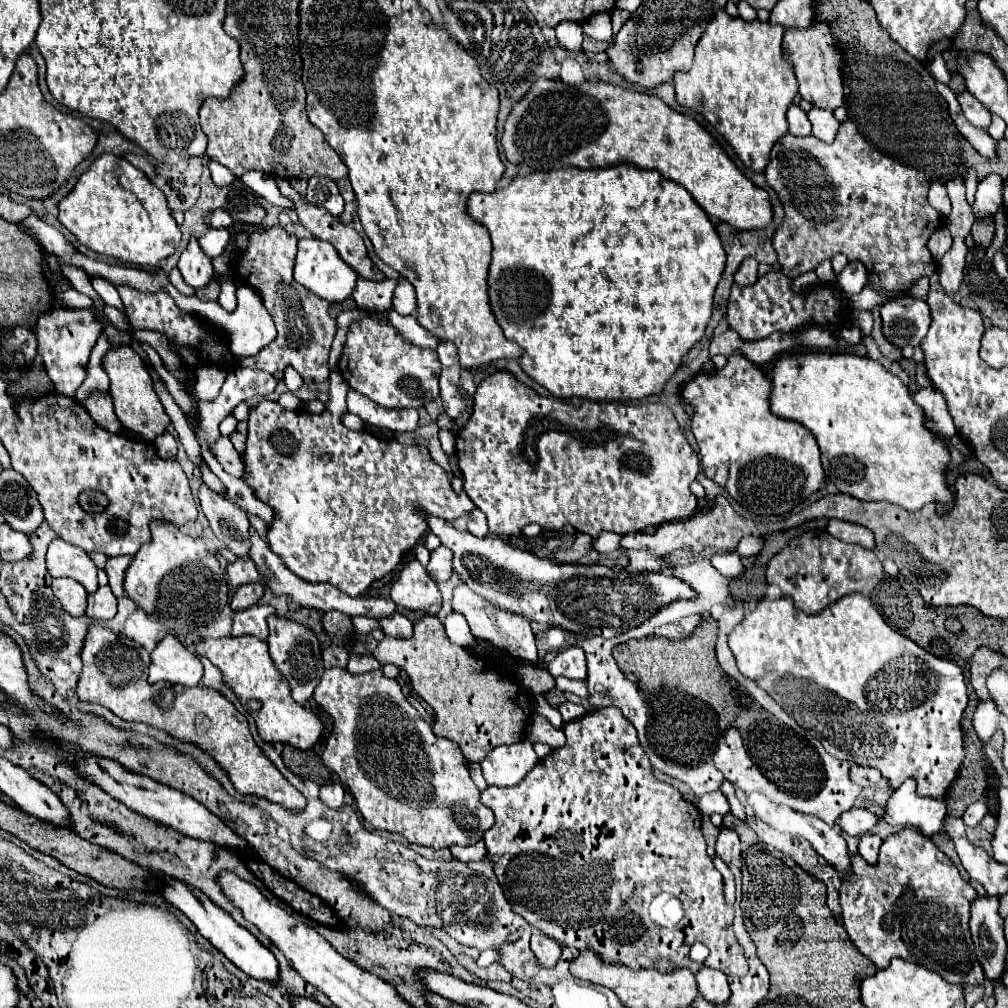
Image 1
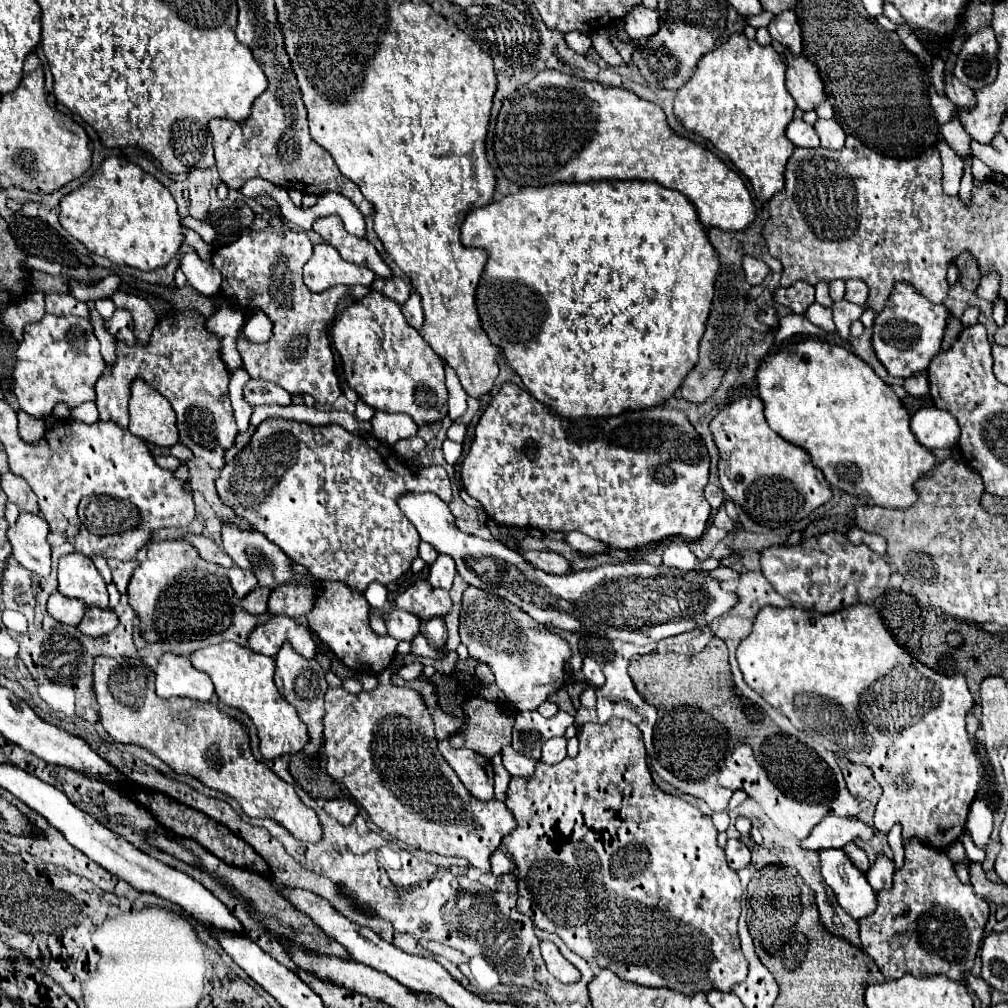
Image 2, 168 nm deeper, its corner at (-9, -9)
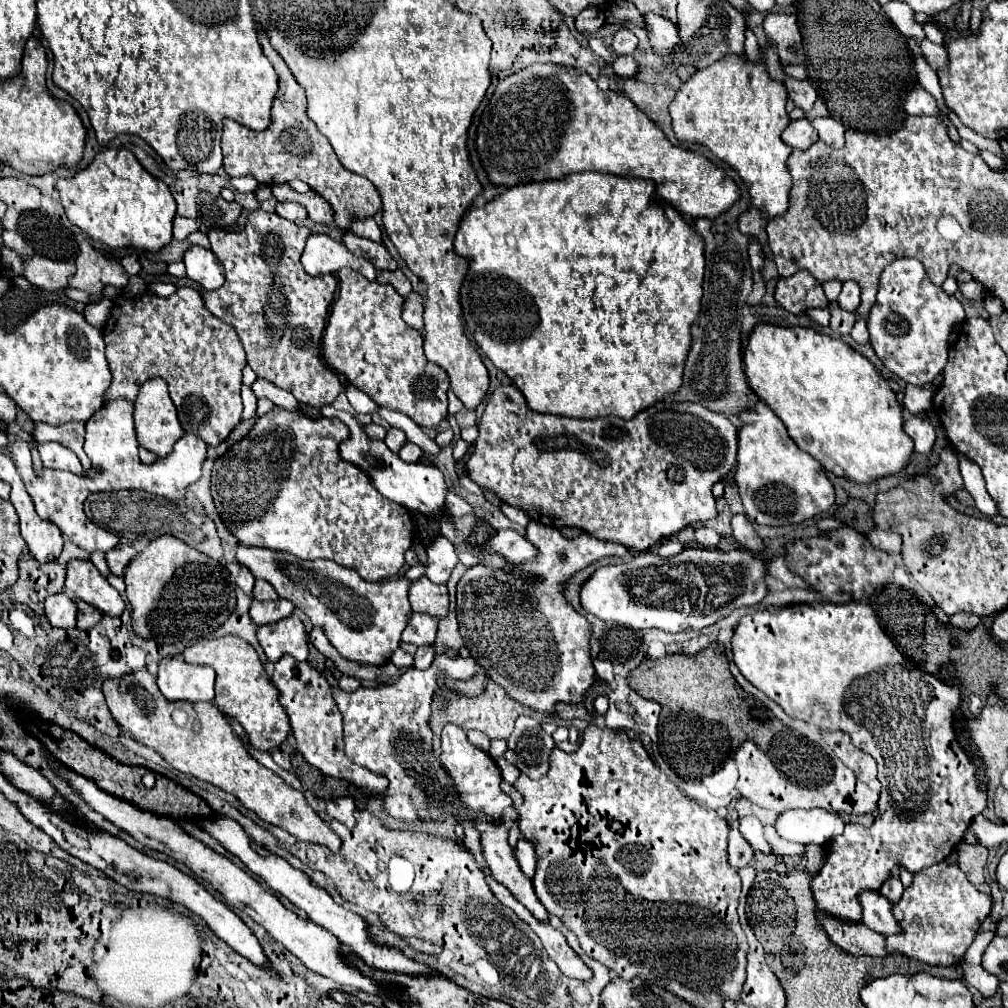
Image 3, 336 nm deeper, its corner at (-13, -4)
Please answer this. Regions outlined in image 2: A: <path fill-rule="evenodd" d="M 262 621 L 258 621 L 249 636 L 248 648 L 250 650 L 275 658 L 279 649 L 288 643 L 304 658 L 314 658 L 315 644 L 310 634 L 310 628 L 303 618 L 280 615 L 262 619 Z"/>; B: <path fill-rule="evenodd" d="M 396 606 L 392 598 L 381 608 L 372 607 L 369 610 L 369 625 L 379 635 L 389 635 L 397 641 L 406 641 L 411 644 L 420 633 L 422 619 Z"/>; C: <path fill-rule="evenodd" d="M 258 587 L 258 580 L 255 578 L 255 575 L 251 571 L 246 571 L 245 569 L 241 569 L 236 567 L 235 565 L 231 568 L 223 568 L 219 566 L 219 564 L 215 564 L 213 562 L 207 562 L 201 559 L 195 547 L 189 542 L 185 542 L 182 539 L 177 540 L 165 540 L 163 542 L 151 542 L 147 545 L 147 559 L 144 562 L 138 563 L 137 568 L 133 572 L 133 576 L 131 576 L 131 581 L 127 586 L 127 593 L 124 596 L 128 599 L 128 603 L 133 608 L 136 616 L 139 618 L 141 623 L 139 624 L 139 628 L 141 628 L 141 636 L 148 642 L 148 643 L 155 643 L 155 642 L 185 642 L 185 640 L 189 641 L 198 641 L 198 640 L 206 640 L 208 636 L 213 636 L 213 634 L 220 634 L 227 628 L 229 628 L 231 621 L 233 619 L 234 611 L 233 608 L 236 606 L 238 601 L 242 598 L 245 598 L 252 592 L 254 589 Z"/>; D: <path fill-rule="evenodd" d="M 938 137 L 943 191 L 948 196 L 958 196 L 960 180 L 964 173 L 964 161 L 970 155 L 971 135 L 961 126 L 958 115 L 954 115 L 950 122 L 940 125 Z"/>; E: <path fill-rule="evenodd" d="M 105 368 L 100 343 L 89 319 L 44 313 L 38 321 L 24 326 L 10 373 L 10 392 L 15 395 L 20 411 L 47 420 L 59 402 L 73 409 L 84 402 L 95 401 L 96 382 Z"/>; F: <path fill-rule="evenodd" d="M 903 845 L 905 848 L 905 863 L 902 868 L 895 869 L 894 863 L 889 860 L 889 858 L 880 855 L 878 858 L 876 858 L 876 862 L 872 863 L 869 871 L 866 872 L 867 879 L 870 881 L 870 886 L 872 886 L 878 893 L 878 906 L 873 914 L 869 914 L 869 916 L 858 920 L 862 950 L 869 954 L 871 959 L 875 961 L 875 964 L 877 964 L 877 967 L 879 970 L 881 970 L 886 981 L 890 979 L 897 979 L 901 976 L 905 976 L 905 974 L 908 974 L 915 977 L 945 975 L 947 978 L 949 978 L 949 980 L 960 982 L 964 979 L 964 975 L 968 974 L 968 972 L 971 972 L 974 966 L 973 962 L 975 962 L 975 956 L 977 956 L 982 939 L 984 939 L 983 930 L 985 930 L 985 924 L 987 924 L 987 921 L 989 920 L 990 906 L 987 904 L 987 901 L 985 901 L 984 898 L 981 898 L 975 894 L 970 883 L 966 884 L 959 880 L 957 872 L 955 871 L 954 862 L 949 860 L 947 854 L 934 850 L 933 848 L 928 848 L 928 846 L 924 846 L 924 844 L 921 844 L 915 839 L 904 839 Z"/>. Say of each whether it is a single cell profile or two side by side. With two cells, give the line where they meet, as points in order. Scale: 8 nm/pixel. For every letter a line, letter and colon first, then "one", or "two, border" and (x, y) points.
A: one
B: two, border (396, 608), (383, 618), (387, 634)
C: two, border (226, 569), (226, 576), (237, 601)
D: two, border (939, 131), (949, 146), (964, 160)
E: one
F: two, border (896, 869), (893, 873), (892, 885), (878, 893)

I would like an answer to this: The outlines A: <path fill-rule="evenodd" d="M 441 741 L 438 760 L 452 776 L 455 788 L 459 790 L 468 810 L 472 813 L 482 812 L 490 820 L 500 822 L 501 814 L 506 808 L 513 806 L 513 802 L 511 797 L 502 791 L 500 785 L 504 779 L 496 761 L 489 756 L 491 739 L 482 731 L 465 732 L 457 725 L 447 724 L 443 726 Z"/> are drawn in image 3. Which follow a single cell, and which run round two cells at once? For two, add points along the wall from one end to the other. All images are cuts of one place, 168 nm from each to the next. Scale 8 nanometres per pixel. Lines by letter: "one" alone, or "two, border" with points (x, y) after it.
A: two, border (466, 732), (468, 740), (488, 755)

